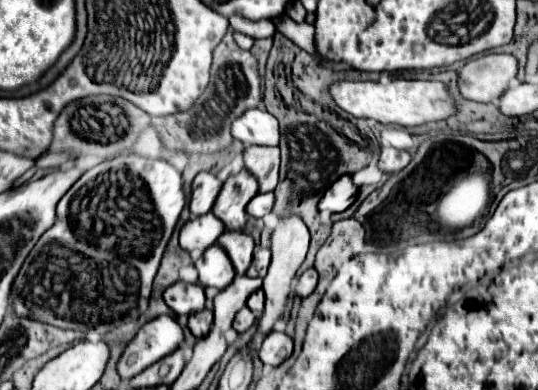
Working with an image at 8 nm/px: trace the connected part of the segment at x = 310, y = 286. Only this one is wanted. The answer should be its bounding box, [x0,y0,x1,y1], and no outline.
[294,268,318,298]

